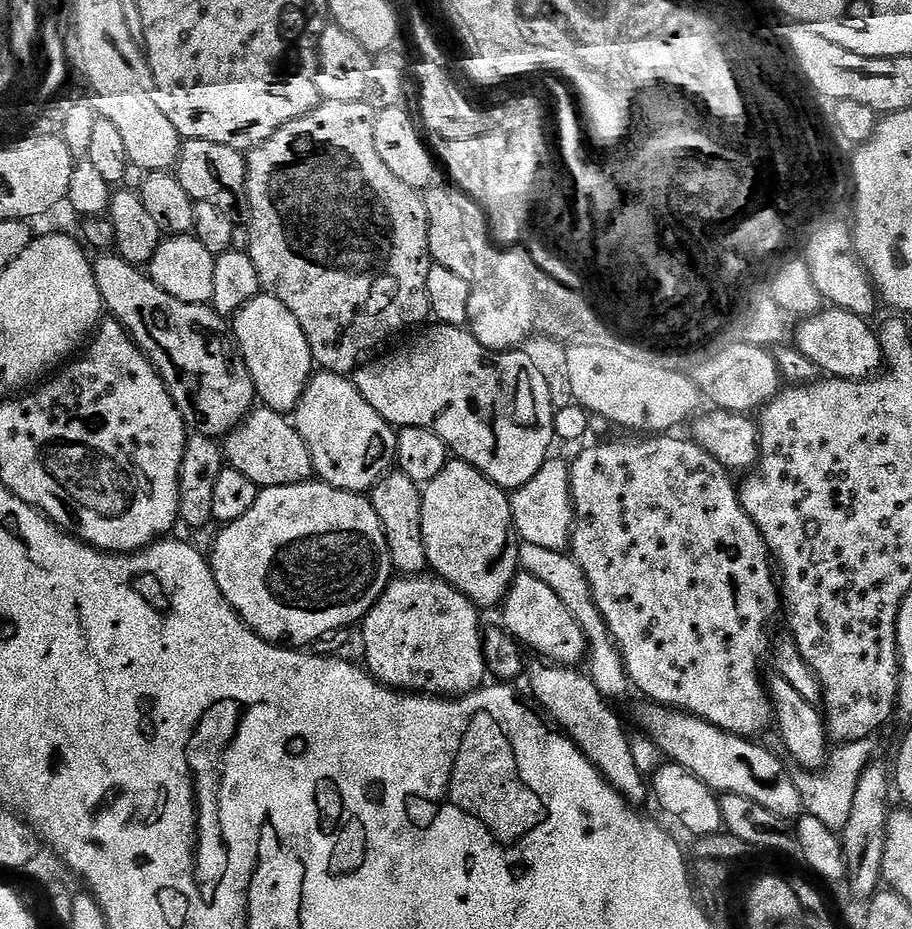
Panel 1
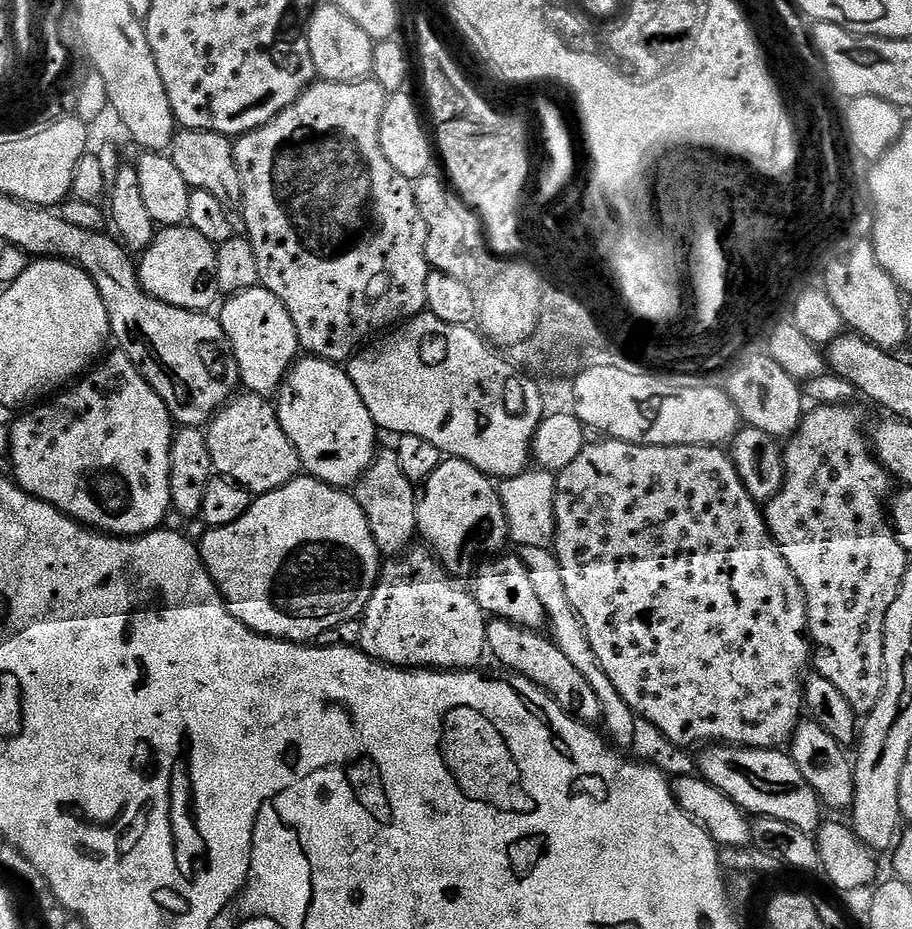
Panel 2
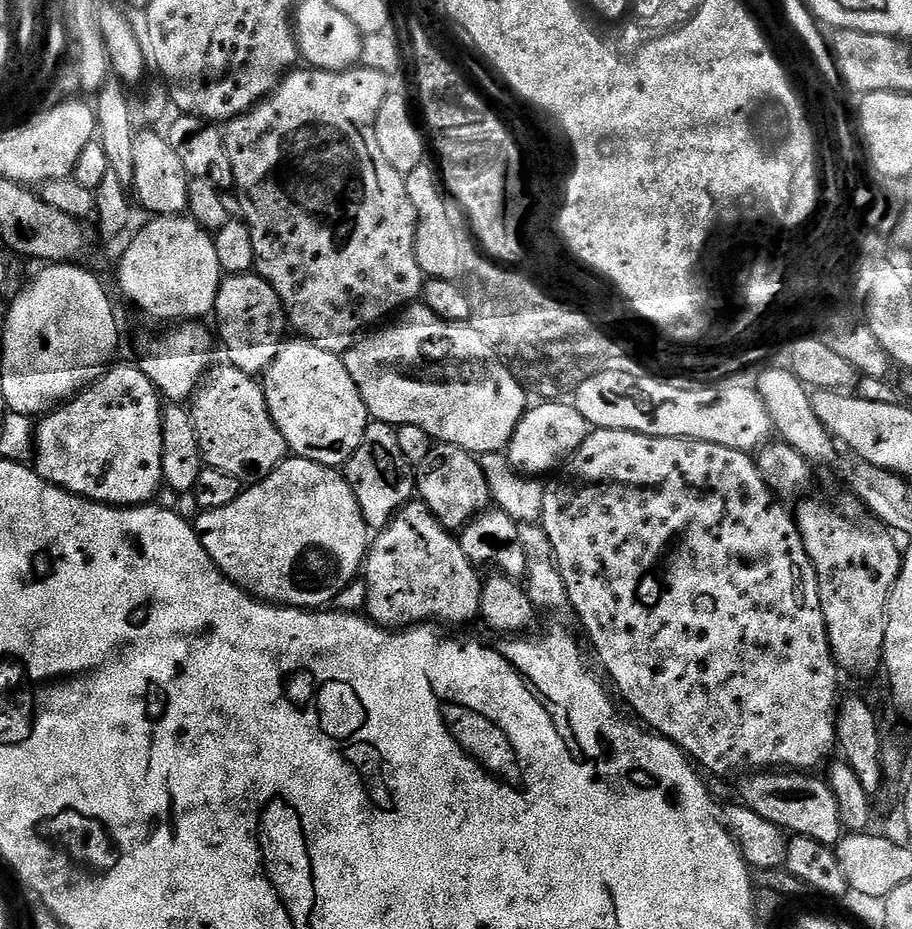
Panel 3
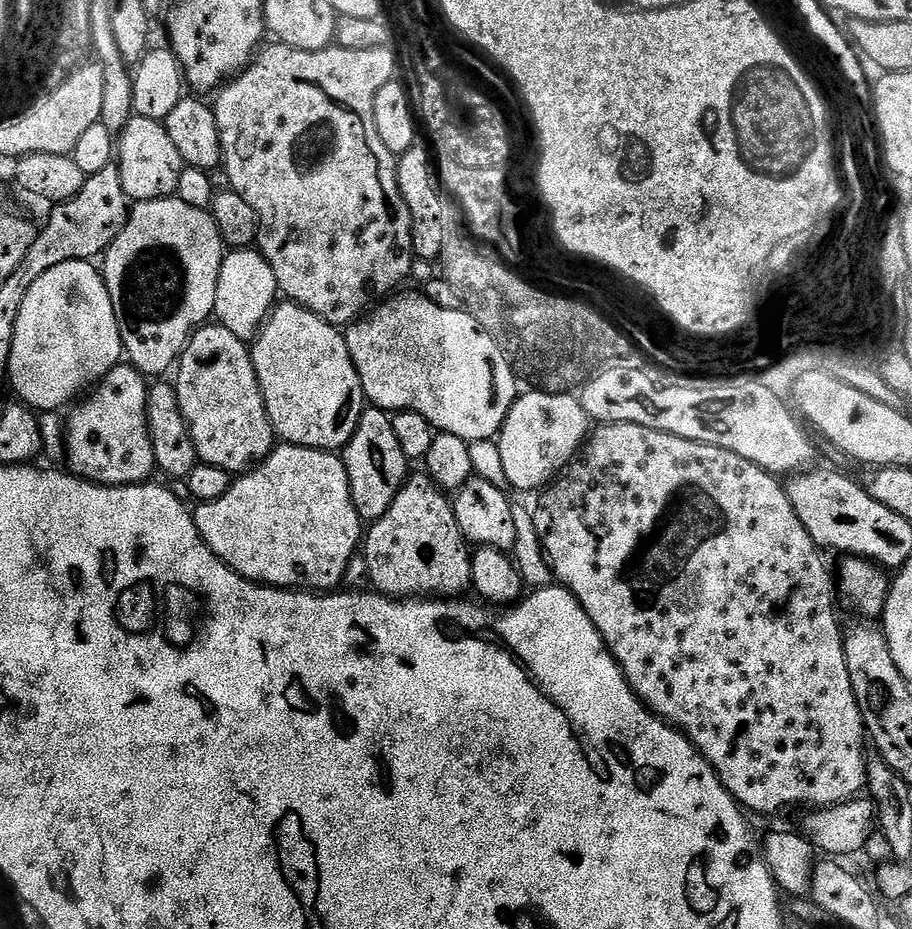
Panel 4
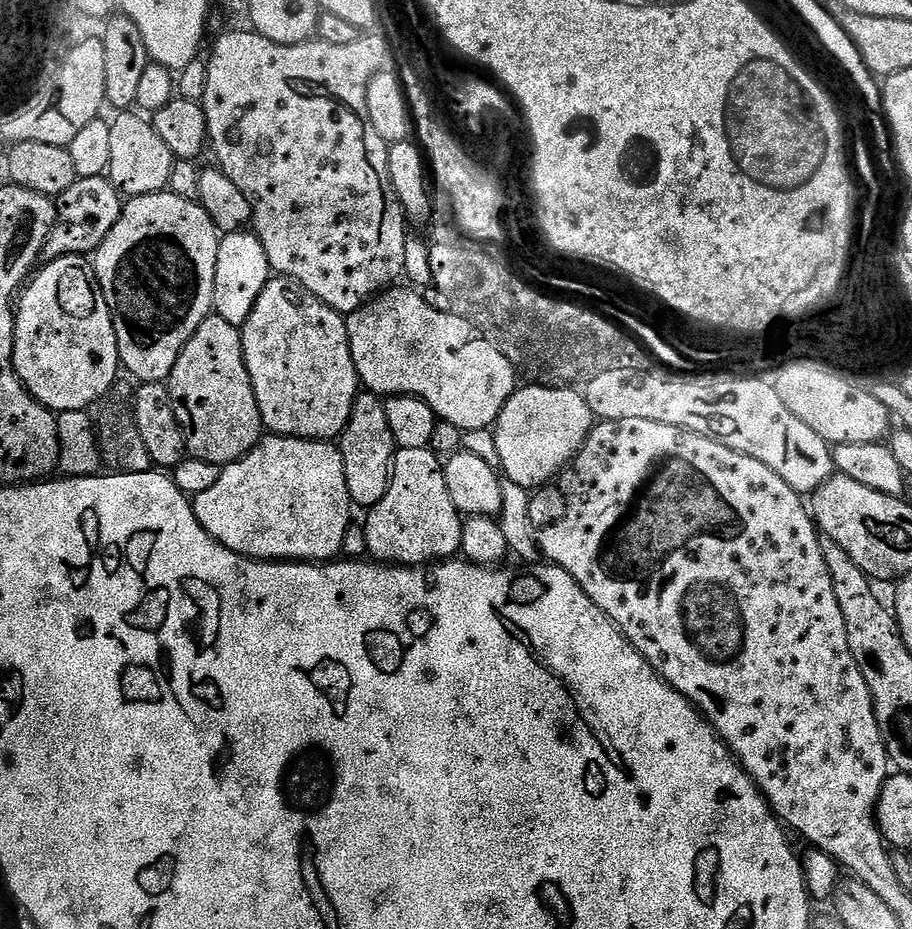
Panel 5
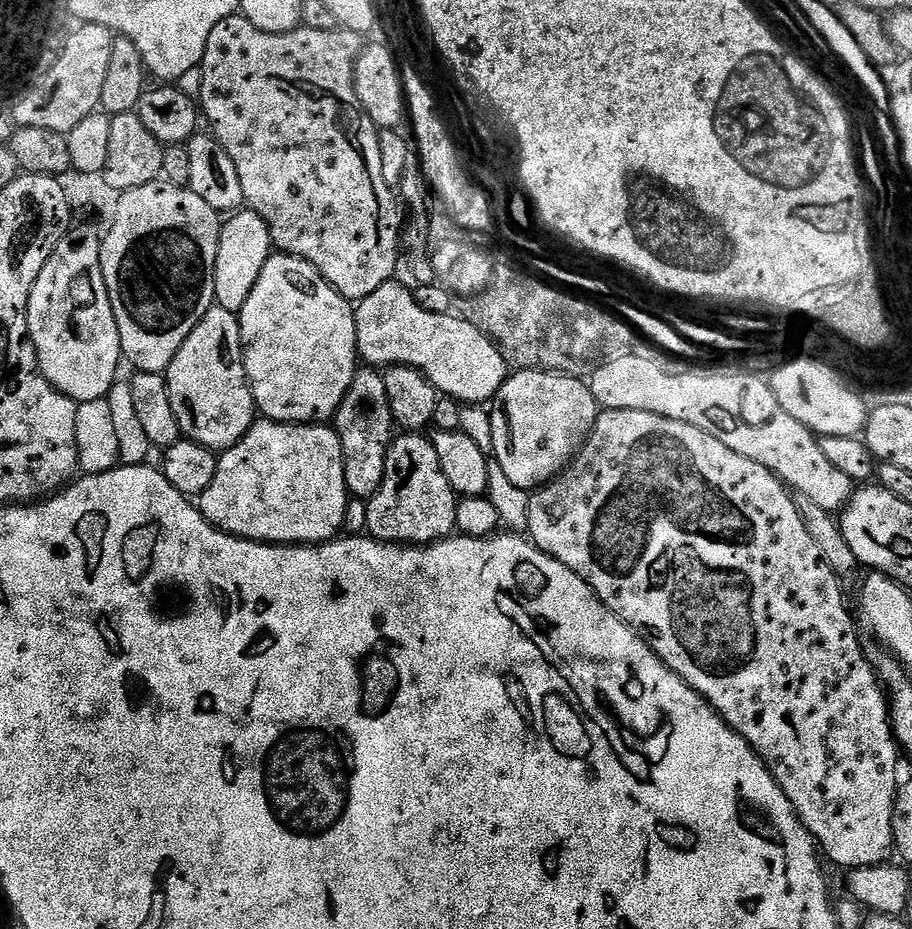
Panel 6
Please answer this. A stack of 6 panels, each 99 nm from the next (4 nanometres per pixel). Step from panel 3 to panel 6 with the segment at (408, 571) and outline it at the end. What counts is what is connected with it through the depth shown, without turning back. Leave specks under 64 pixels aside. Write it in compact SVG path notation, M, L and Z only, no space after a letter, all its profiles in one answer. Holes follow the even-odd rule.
M400 434L393 439L386 454L386 470L382 486L368 501L367 535L373 540L383 540L386 544L405 546L423 546L433 544L435 540L445 540L456 532L456 505L458 497L446 474L442 474L442 465L438 462L438 450L434 450L431 439L424 434Z

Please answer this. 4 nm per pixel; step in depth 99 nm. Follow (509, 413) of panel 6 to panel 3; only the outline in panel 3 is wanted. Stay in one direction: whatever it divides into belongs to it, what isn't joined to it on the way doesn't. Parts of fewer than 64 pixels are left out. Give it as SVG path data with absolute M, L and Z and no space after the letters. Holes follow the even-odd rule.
M540 402L538 406L529 407L525 411L524 417L518 422L518 426L514 430L512 440L507 446L506 455L508 464L512 467L513 472L529 478L543 477L543 472L555 473L578 450L578 446L582 446L582 442L587 438L590 425L586 422L586 418L582 418L582 414L571 403L562 404L563 402Z

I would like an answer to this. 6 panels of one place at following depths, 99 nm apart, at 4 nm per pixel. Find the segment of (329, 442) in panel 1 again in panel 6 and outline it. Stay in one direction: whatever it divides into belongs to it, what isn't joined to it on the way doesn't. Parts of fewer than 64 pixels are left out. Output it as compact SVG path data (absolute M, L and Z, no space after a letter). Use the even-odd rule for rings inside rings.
M269 256L240 317L240 341L244 347L244 369L259 415L283 424L324 424L335 417L350 382L358 371L356 350L356 310L310 262L297 256Z

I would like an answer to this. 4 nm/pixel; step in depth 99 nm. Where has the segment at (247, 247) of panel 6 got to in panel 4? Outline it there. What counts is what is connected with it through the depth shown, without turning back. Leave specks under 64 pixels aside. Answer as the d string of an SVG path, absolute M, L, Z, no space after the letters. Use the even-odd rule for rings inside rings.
M252 248L229 251L218 274L215 319L230 330L230 334L238 334L240 340L252 342L259 336L260 329L277 303L278 289L270 262L266 262L266 258Z

